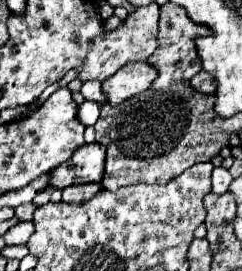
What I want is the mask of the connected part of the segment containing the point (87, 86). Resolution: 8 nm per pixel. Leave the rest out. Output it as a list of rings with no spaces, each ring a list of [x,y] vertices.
[[[86,81],[82,85],[82,95],[88,101],[96,101],[96,103],[104,103],[104,91],[102,91],[102,81]]]

